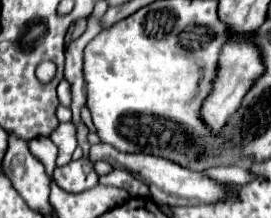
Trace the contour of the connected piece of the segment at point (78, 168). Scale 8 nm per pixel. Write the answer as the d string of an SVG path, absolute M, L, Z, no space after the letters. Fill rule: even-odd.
M82 157L78 161L70 161L68 165L54 169L54 181L68 193L82 193L98 185L98 175L94 171L94 165Z

